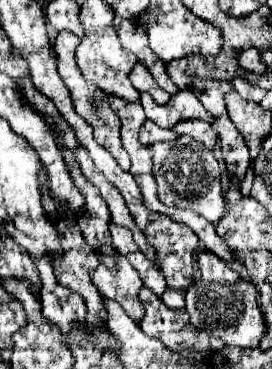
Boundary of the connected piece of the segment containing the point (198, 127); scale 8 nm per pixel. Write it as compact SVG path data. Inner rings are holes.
M182 121L174 127L174 131L178 135L190 135L196 141L202 141L202 145L206 145L206 149L210 149L210 151L214 149L216 139L218 139L216 133L212 131L210 123L206 123L206 121Z

